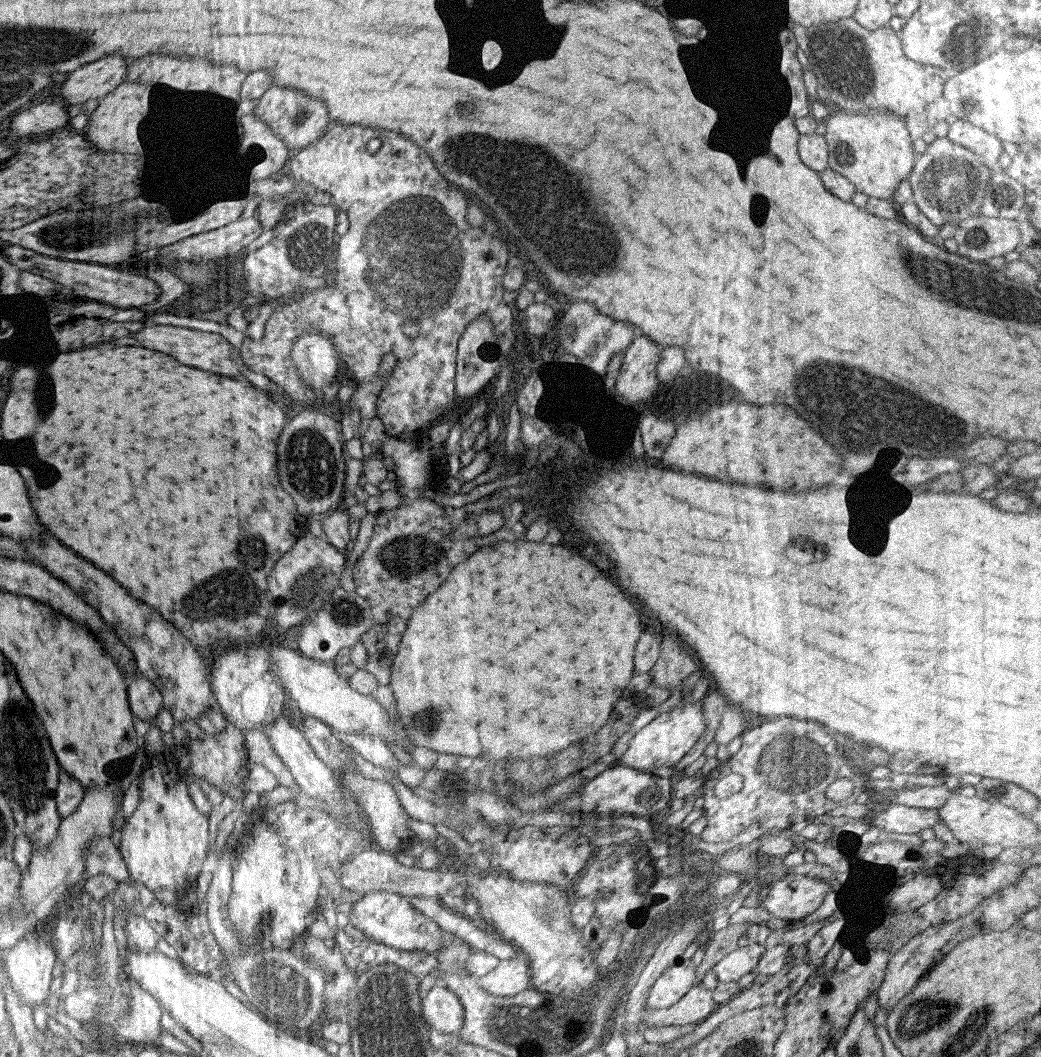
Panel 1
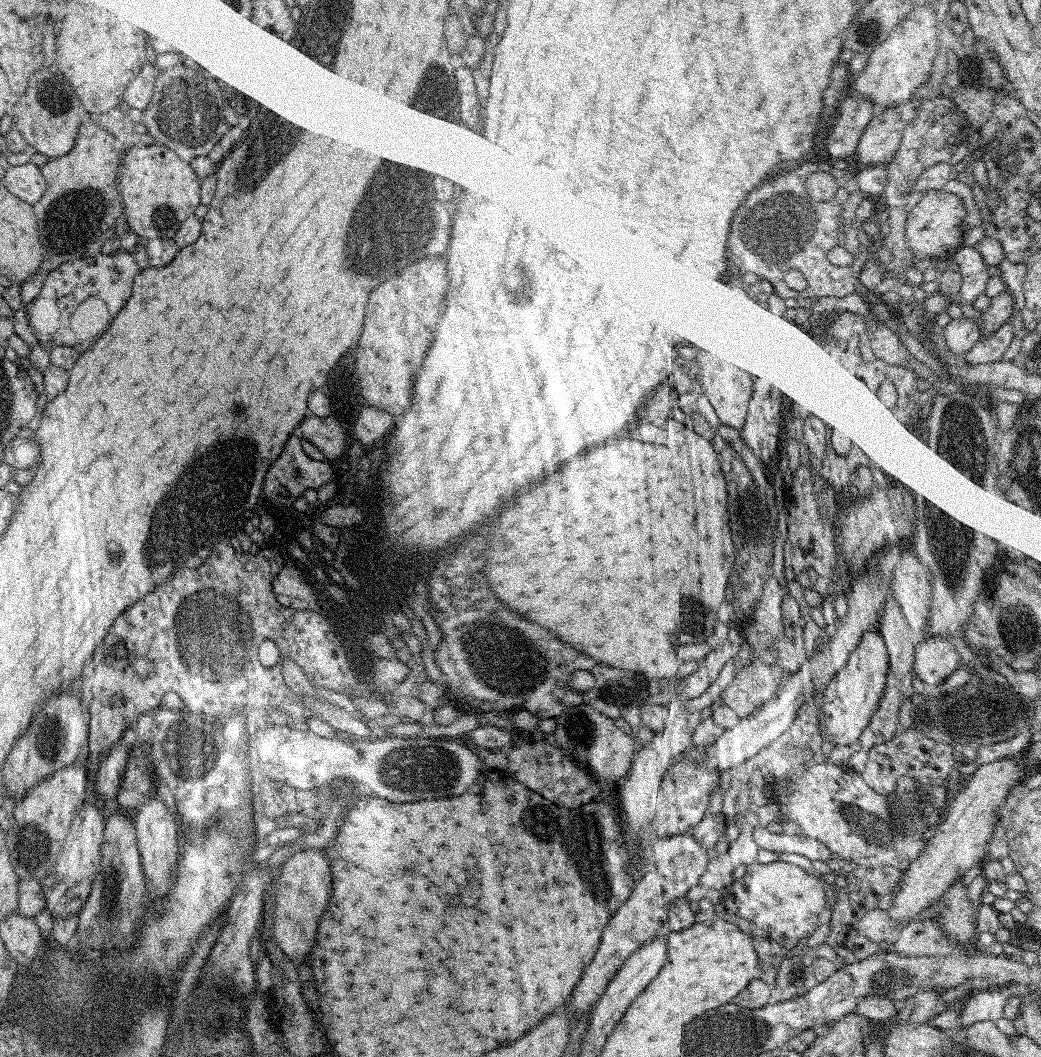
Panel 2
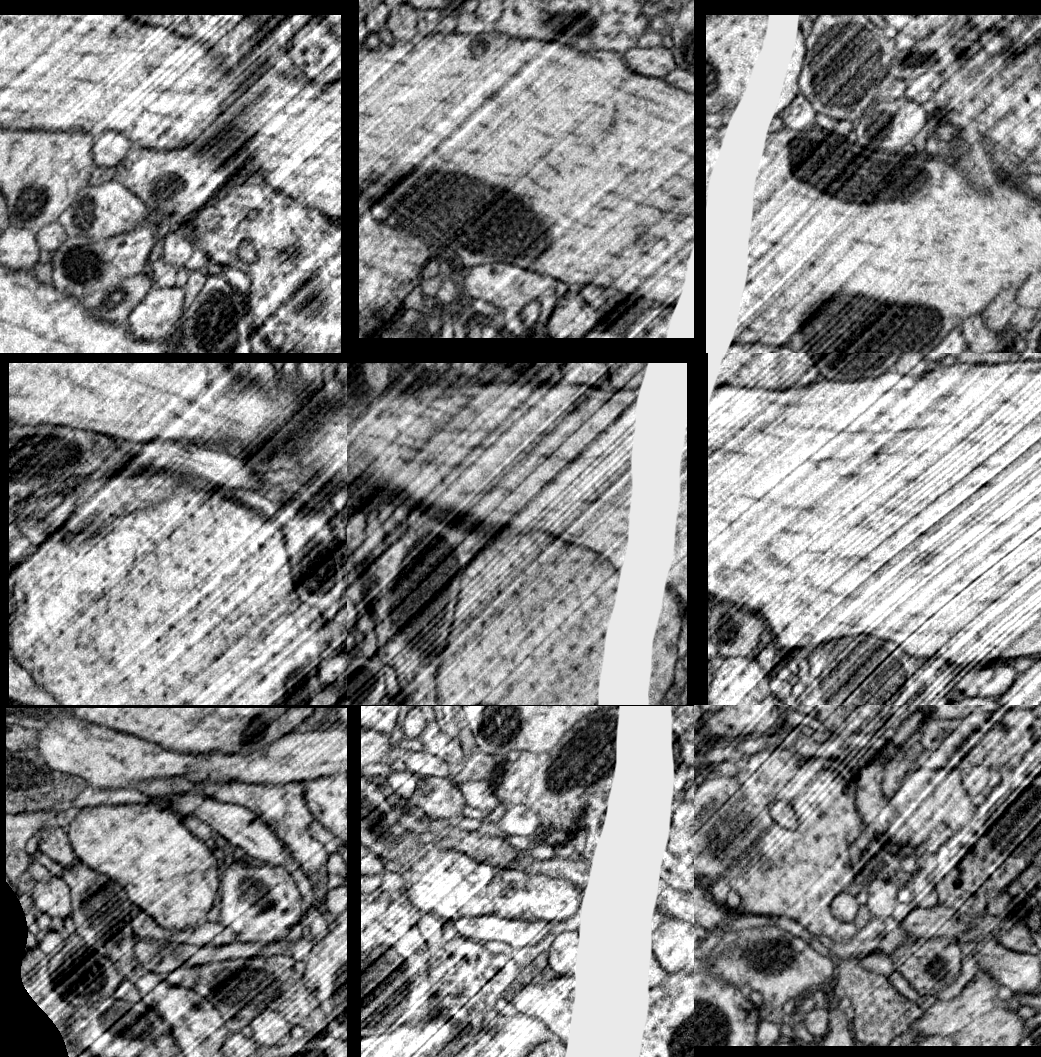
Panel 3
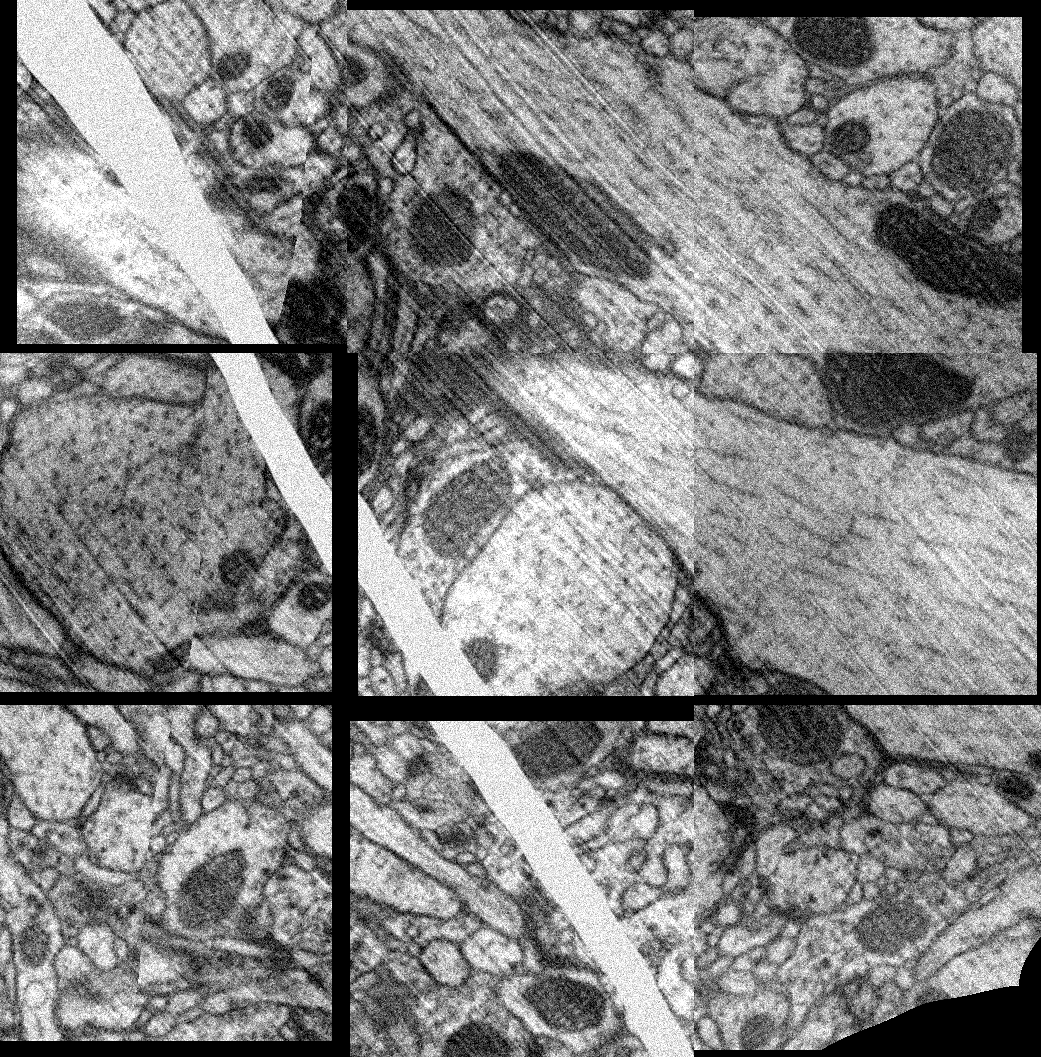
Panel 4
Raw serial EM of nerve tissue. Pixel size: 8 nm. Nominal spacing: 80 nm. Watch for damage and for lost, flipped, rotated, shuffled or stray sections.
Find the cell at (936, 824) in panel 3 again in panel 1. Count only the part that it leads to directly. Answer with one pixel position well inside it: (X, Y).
(793, 897)

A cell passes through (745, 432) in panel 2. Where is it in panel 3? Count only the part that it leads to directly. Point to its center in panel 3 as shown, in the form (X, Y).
(757, 710)

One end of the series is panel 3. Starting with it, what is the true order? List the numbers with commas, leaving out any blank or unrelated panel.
3, 4, 2, 1

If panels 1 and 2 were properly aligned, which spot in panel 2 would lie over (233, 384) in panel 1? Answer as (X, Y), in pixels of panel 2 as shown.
(346, 847)

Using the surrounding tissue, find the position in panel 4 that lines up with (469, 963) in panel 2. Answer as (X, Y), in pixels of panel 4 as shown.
(102, 534)

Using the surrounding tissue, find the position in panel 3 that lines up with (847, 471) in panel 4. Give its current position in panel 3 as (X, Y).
(856, 418)

